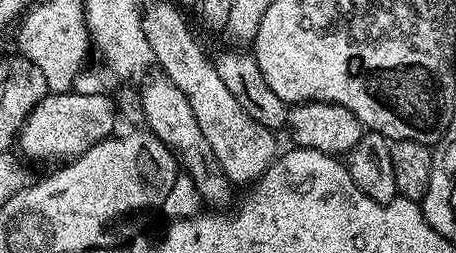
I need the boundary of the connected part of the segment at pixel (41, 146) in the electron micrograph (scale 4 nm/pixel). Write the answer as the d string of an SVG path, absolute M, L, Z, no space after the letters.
M75 89L62 93L49 92L22 123L22 130L18 132L16 140L17 150L27 160L73 161L92 149L92 145L96 145L101 139L111 138L116 131L116 109L106 95L102 91L98 94L80 94Z

